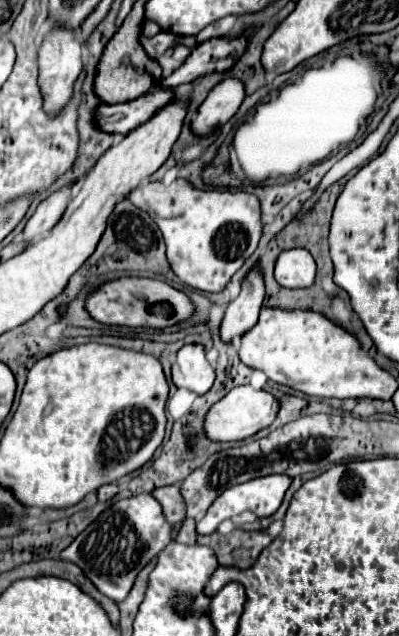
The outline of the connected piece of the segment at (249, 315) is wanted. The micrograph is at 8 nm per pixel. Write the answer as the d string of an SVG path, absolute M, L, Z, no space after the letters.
M251 267L241 281L241 293L237 299L233 299L227 309L225 317L221 323L221 339L223 341L233 341L241 337L241 333L249 331L253 323L257 323L259 309L263 305L265 297L265 283L263 283L263 273L261 267Z

